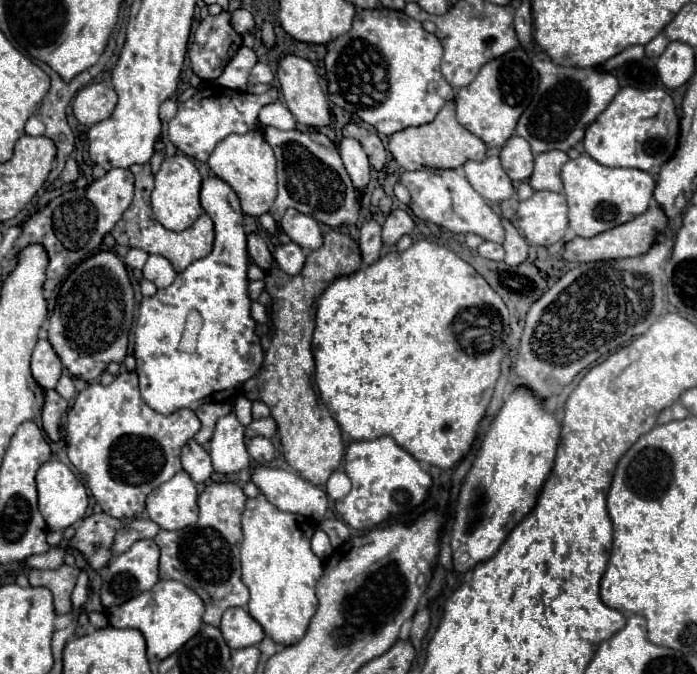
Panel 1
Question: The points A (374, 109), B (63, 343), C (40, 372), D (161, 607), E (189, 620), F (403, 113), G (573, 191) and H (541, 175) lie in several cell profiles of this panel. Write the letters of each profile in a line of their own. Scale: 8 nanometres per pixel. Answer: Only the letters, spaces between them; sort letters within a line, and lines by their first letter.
A F
B
C
D E
G
H

